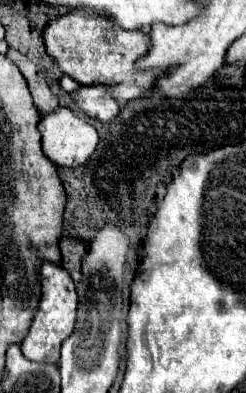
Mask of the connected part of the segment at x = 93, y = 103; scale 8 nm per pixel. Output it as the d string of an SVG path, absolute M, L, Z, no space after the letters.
M82 86L70 96L80 110L100 122L112 122L120 112L118 102L112 98L112 88L108 86Z

